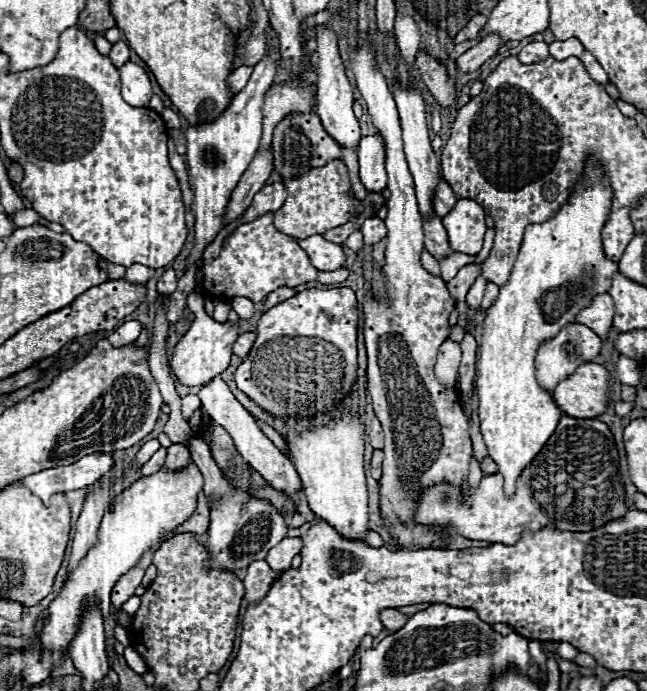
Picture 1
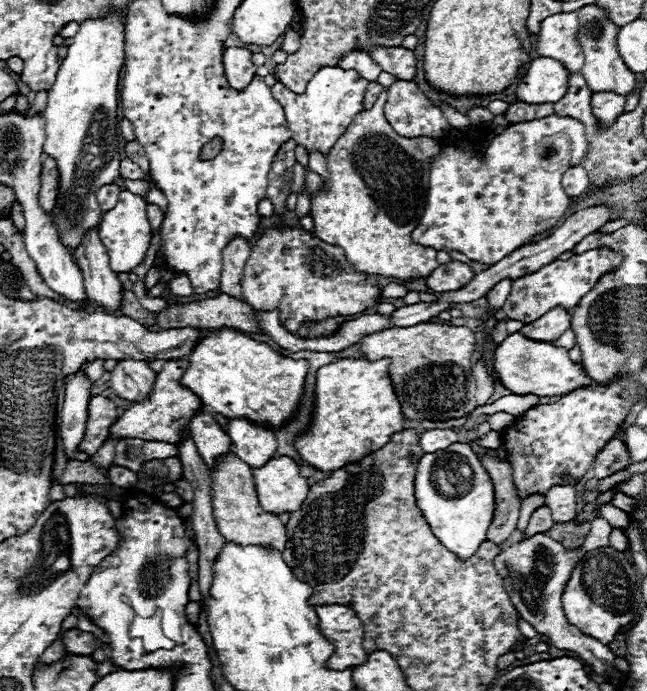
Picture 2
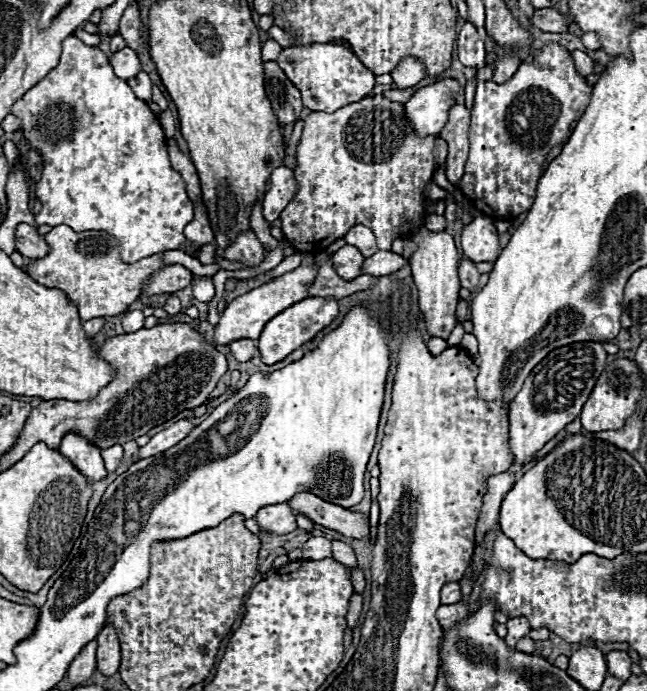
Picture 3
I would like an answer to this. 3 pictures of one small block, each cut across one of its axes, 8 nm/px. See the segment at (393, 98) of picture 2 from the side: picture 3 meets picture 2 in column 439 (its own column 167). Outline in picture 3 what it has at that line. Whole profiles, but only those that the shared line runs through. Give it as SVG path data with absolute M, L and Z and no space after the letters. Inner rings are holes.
M164 110L164 112L160 112L160 114L158 114L158 120L160 120L162 128L164 128L164 134L166 134L166 138L172 138L172 136L174 136L174 132L176 132L176 122L174 122L174 118L172 118L170 110Z

